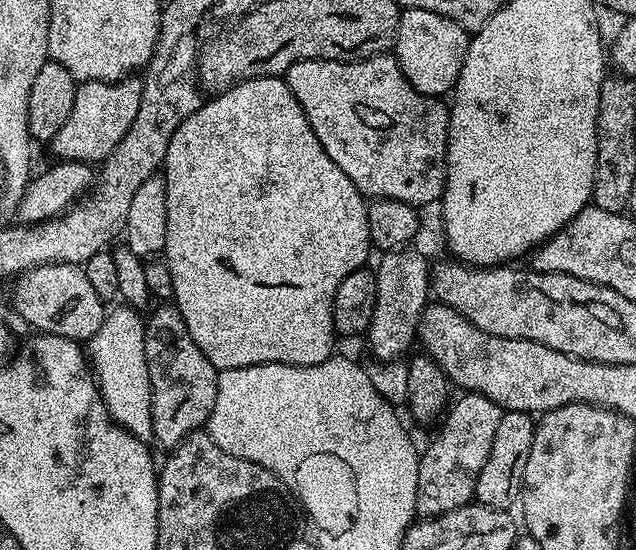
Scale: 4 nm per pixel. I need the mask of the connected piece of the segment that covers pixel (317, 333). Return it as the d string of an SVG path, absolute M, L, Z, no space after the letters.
M261 76L233 84L229 90L207 99L172 134L172 142L168 142L168 154L164 165L166 181L166 197L168 198L168 238L164 249L164 263L172 274L173 303L184 318L184 326L188 326L188 334L192 334L192 342L204 350L204 358L212 362L216 369L247 368L257 364L295 364L296 366L316 366L335 355L334 340L334 299L336 290L340 290L340 282L348 278L357 268L367 263L372 245L368 234L367 197L328 158L328 150L320 146L320 138L312 130L300 102L286 85L285 79L276 76Z

